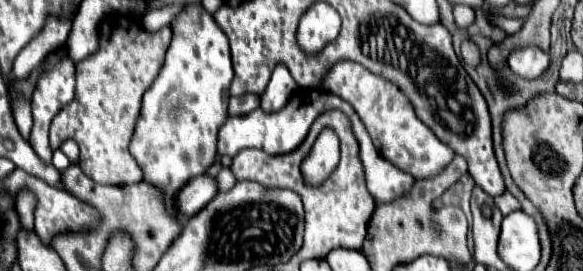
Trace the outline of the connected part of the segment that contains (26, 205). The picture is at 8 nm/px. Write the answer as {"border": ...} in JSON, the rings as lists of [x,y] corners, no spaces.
{"border":[[[22,190],[18,193],[16,210],[20,216],[24,216],[24,222],[21,222],[22,228],[26,232],[34,230],[34,206],[36,198],[29,190]]]}

